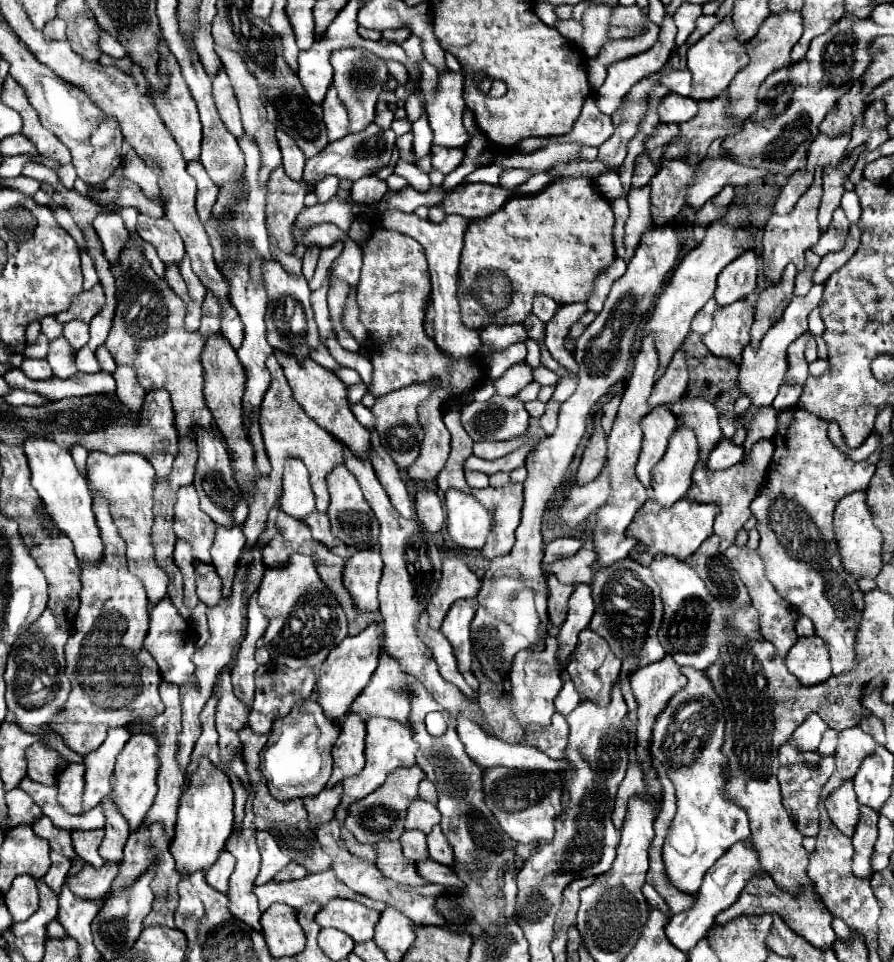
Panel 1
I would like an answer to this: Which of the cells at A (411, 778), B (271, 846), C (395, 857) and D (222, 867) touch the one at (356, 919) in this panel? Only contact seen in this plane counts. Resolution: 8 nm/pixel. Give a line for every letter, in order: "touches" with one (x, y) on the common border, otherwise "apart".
A: apart
B: apart
C: apart
D: apart

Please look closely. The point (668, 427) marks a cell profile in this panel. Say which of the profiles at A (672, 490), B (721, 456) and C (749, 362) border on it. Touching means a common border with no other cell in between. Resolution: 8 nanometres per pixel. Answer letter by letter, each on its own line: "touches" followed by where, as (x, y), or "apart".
A: touches (661, 457)
B: apart
C: apart

